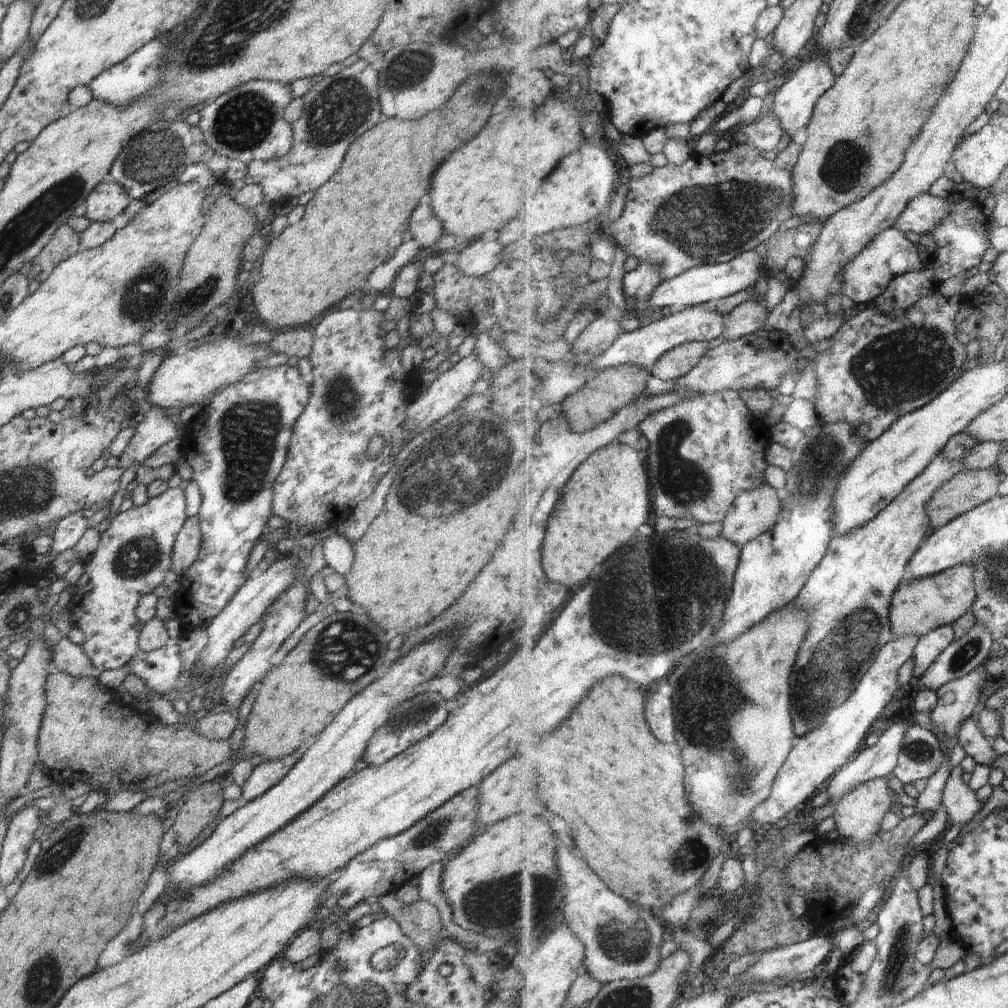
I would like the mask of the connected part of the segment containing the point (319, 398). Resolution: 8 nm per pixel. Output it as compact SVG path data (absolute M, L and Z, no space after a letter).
M374 307L361 310L341 310L334 308L327 311L310 326L313 331L313 345L309 356L312 365L312 372L309 378L311 395L309 396L308 404L304 407L304 412L302 412L298 420L296 420L296 424L294 424L292 436L289 440L290 450L273 486L272 514L283 518L288 524L296 522L299 528L310 526L314 522L322 524L322 522L328 520L328 512L334 512L334 514L342 514L344 516L346 512L350 512L352 508L356 508L360 502L362 504L364 500L372 499L372 493L377 488L378 482L392 468L396 454L404 448L404 442L402 440L408 440L410 436L413 436L412 432L408 432L408 428L403 428L403 424L406 422L408 406L412 402L416 402L416 398L420 396L420 377L423 370L421 368L415 368L413 371L406 372L400 362L400 350L398 348L391 348L390 350L386 348L384 342L386 332L381 328L381 324L384 321L384 313L378 312Z

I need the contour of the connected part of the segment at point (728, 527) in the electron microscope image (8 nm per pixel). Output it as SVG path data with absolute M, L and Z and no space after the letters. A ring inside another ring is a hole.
M771 485L754 492L744 492L723 522L722 534L744 548L766 532L774 530L782 510L781 490Z

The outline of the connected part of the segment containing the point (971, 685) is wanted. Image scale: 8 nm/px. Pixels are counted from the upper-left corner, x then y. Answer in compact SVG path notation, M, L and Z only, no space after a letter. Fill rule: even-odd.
M984 664L976 672L938 687L940 702L932 712L932 723L940 738L944 738L943 734L958 736L962 732L964 722L974 716L989 679Z

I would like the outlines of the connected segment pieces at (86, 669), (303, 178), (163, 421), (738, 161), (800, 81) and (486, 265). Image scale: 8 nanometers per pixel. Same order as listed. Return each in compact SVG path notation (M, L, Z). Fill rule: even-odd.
M62 637L58 644L52 647L52 659L60 672L66 672L76 678L94 678L100 676L83 646L75 644L68 637Z
M358 60L337 74L314 83L310 92L301 96L304 111L300 119L291 124L294 144L290 152L284 158L255 160L247 165L248 175L262 187L264 201L284 206L291 198L319 189L336 174L350 144L368 128L376 126L378 116L382 118L378 78L376 65Z
M151 406L151 410L140 415L133 425L135 436L130 439L117 463L123 471L128 470L132 463L142 466L160 446L181 436L176 428L176 418L157 406Z
M734 143L732 144L732 150L722 151L719 153L714 152L714 156L702 156L696 155L691 162L688 162L686 166L671 166L666 165L663 168L656 167L648 176L640 178L640 180L630 179L630 188L625 202L625 208L622 216L614 220L608 225L608 237L623 250L627 256L635 256L640 261L652 262L656 268L662 271L663 280L672 280L677 276L683 275L684 272L690 272L694 268L704 266L704 264L720 264L727 263L734 260L737 256L748 251L754 251L758 244L761 244L765 240L768 240L771 236L774 236L784 220L792 217L792 202L794 202L795 195L795 180L793 177L793 171L782 170L782 168L776 168L774 164L775 160L770 160L766 156L767 150L758 148L755 144L750 143Z
M821 55L802 63L796 74L792 75L792 78L774 96L772 112L780 122L782 134L788 134L793 139L796 132L800 132L802 128L808 128L815 115L819 100L831 88L834 88L837 82L838 77L832 70L832 65Z
M494 236L464 243L453 265L464 276L481 277L492 272L502 261L502 245Z

